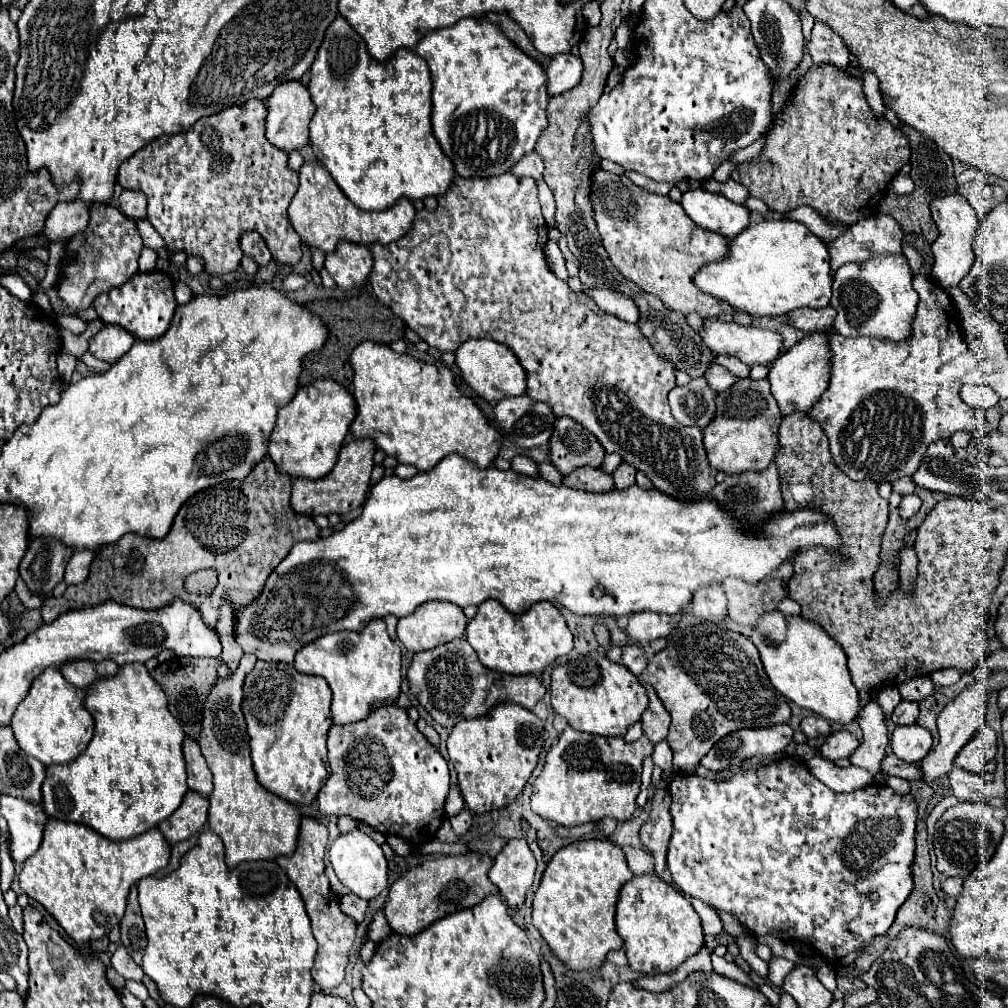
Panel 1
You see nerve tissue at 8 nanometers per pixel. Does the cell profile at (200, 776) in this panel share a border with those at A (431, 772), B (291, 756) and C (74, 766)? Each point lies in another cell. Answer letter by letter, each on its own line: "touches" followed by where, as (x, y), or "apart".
A: apart
B: apart
C: touches (184, 762)

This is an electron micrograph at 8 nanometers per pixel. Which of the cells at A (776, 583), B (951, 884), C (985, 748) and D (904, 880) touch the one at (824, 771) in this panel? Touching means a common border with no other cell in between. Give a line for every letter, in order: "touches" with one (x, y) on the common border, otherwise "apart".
A: apart
B: apart
C: apart
D: touches (831, 788)

